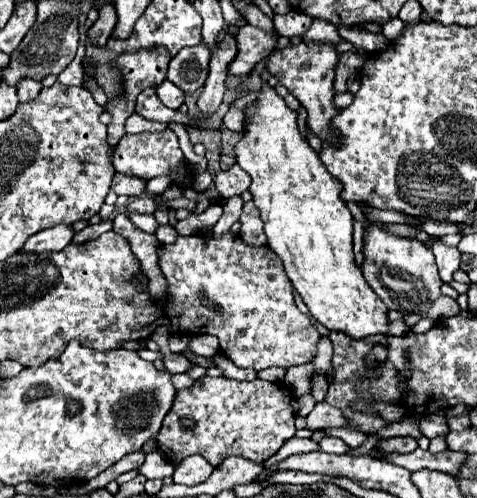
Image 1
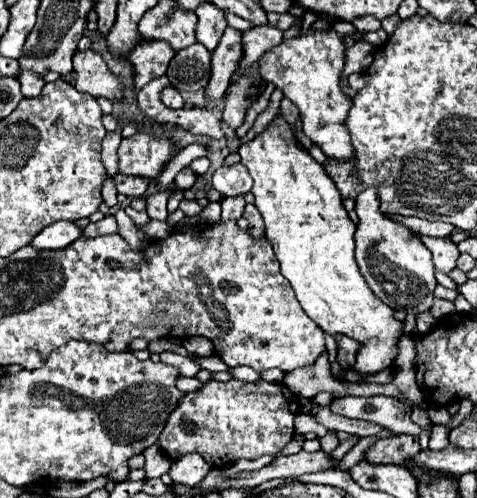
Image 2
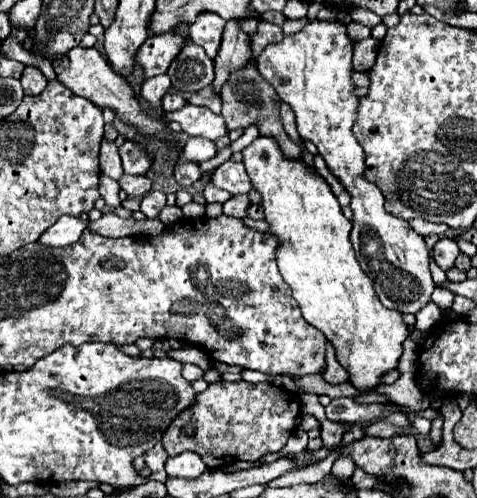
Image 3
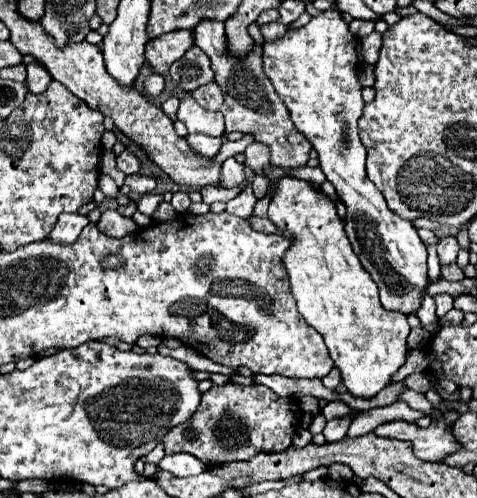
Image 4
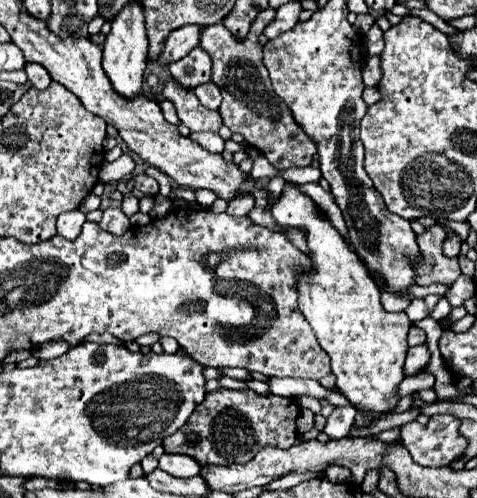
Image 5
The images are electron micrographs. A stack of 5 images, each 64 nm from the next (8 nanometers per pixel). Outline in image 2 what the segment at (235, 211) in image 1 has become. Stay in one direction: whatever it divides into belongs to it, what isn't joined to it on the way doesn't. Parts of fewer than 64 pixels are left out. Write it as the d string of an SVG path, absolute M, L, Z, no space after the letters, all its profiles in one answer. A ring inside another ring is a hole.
M234 196L234 198L224 198L222 200L222 222L230 222L230 220L238 220L244 212L244 198L242 196Z

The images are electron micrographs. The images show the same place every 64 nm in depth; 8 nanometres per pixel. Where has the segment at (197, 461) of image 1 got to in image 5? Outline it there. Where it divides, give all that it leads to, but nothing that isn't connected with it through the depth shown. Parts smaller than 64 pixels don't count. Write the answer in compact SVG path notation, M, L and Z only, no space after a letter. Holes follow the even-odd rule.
M164 454L160 458L160 468L178 478L192 478L200 474L200 464L184 454Z

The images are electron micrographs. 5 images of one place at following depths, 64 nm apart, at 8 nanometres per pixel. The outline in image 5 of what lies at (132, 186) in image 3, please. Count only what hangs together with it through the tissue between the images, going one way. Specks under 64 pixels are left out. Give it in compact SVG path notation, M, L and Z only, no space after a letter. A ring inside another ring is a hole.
M146 174L142 176L134 176L134 188L140 192L140 194L150 194L150 196L156 196L158 194L158 182Z

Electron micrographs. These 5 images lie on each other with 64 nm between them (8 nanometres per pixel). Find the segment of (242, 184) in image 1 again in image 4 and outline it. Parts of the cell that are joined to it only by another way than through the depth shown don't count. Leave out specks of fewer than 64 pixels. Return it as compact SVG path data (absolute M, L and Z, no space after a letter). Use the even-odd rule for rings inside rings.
M228 158L222 164L222 176L220 176L220 186L222 188L236 188L246 180L244 176L244 166L238 164L234 158Z

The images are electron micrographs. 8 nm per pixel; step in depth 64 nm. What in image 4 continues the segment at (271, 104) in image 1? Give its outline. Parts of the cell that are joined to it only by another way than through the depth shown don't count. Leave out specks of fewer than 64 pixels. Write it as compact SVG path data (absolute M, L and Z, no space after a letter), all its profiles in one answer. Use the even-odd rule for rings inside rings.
M252 142L244 154L244 164L250 166L256 176L264 176L272 188L268 218L278 230L292 236L282 264L288 272L292 296L298 302L300 314L324 336L330 358L342 372L342 382L348 392L364 398L378 394L390 384L390 376L406 362L406 338L410 334L406 316L382 308L378 286L354 256L344 232L344 220L338 216L330 196L308 180L266 176L266 168L272 168L270 148L266 144Z

